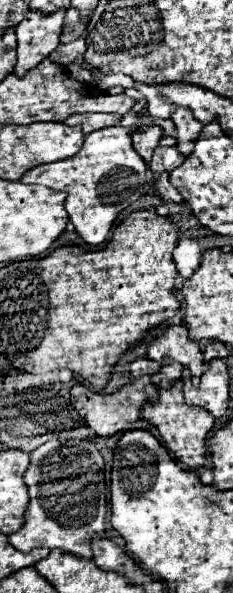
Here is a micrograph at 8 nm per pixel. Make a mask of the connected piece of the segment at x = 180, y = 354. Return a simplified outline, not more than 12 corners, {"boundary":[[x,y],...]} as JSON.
{"boundary":[[169,326],[147,346],[157,362],[201,366],[201,346],[185,326]]}

